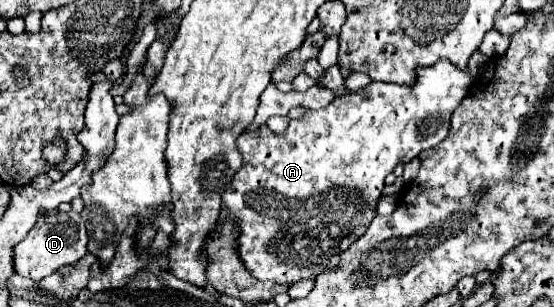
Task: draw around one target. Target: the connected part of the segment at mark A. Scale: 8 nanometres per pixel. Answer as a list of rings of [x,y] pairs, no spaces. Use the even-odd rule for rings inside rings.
[[[438,60],[438,64],[418,72],[418,84],[414,84],[414,88],[372,81],[356,93],[337,97],[324,108],[307,110],[301,118],[290,120],[284,134],[274,134],[266,124],[256,130],[246,130],[238,138],[238,150],[244,162],[222,194],[224,208],[216,222],[218,228],[224,226],[224,220],[236,224],[236,252],[244,268],[254,278],[270,282],[298,282],[316,278],[326,268],[334,268],[342,248],[348,248],[362,236],[376,216],[384,178],[400,162],[410,162],[420,152],[438,146],[446,138],[452,112],[462,104],[470,84],[470,72],[458,72],[448,60]],[[332,188],[340,188],[340,200],[308,200],[326,196]]]

